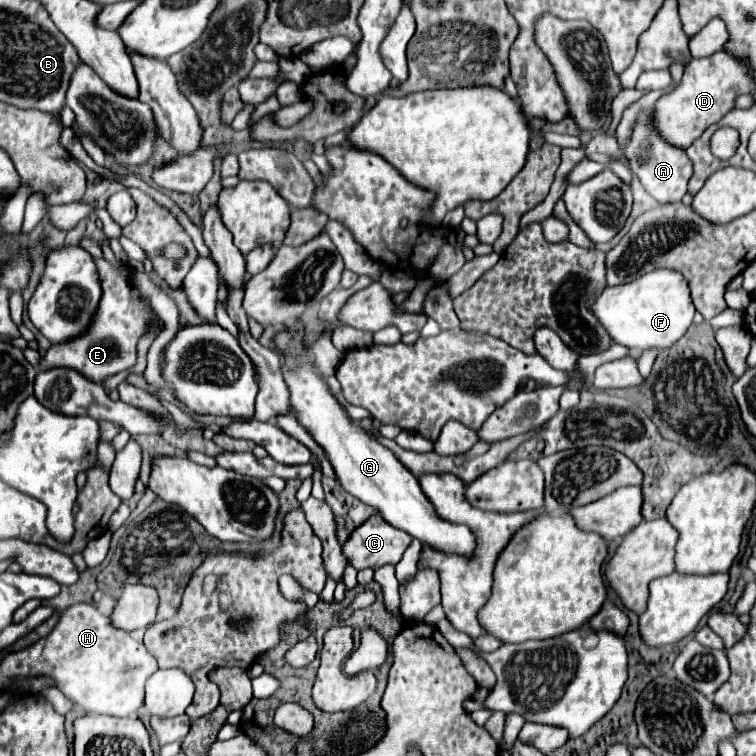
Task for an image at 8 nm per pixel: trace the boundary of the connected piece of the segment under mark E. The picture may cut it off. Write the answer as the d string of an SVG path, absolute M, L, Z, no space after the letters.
M97 260L101 286L103 286L103 298L101 308L97 310L97 316L93 318L93 328L89 328L89 334L79 336L77 340L69 340L65 344L53 344L45 358L39 362L39 372L45 372L49 368L73 368L75 372L87 376L93 382L103 382L105 378L119 374L131 364L135 364L137 356L137 340L145 330L145 324L151 322L155 316L149 312L143 304L133 302L129 296L129 272L117 270L107 260Z

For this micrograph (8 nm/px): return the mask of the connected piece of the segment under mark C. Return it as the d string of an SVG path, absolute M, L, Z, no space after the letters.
M379 514L357 526L341 544L341 550L355 570L377 570L385 564L397 564L411 536L387 524Z

